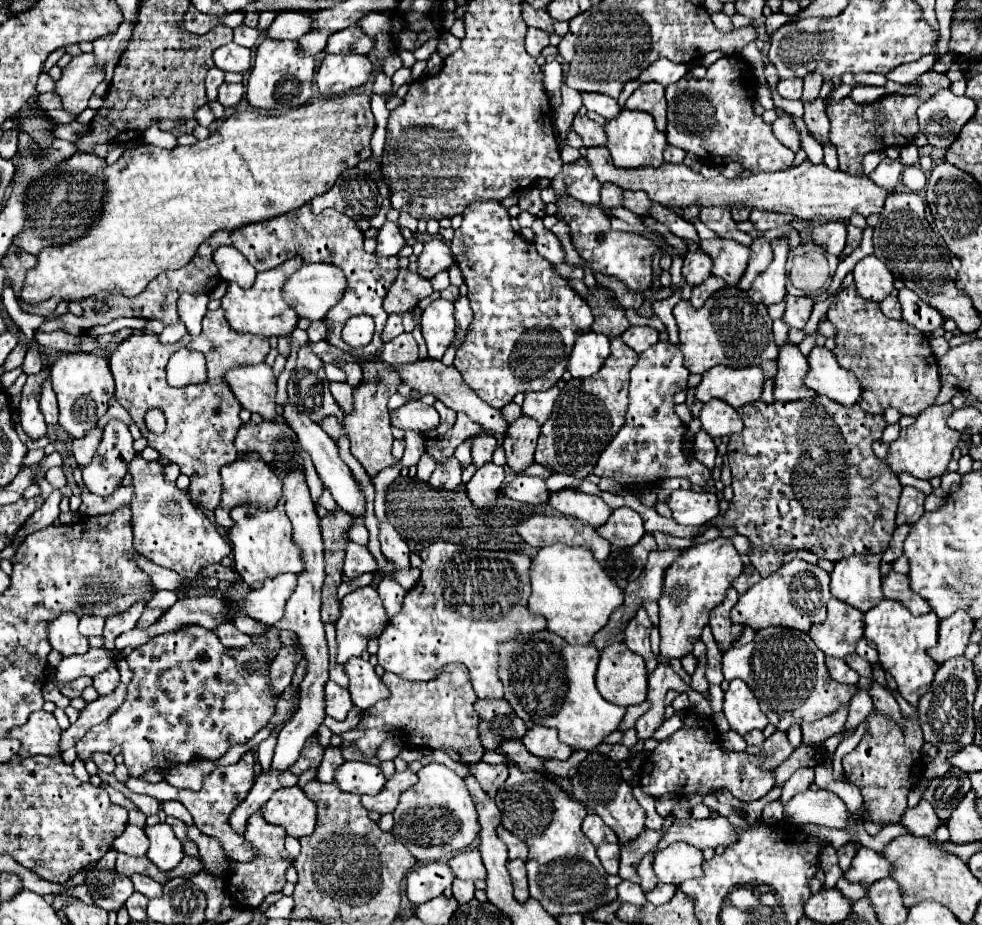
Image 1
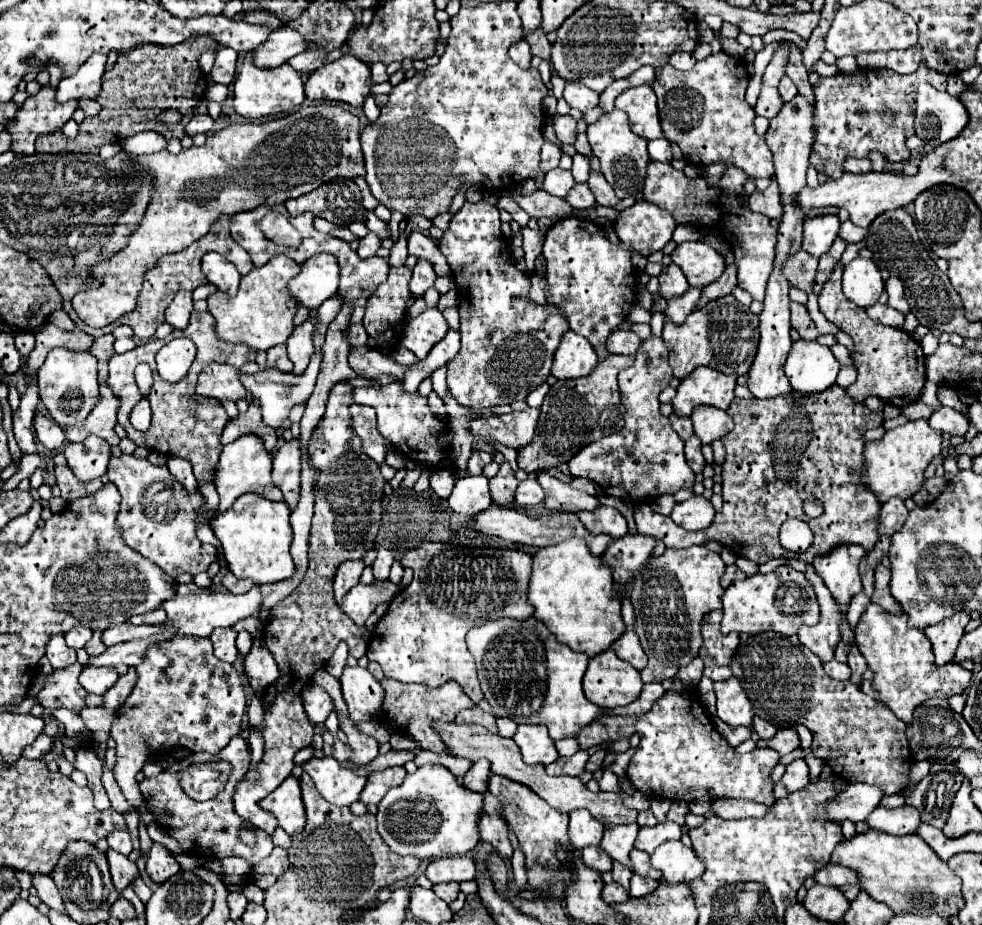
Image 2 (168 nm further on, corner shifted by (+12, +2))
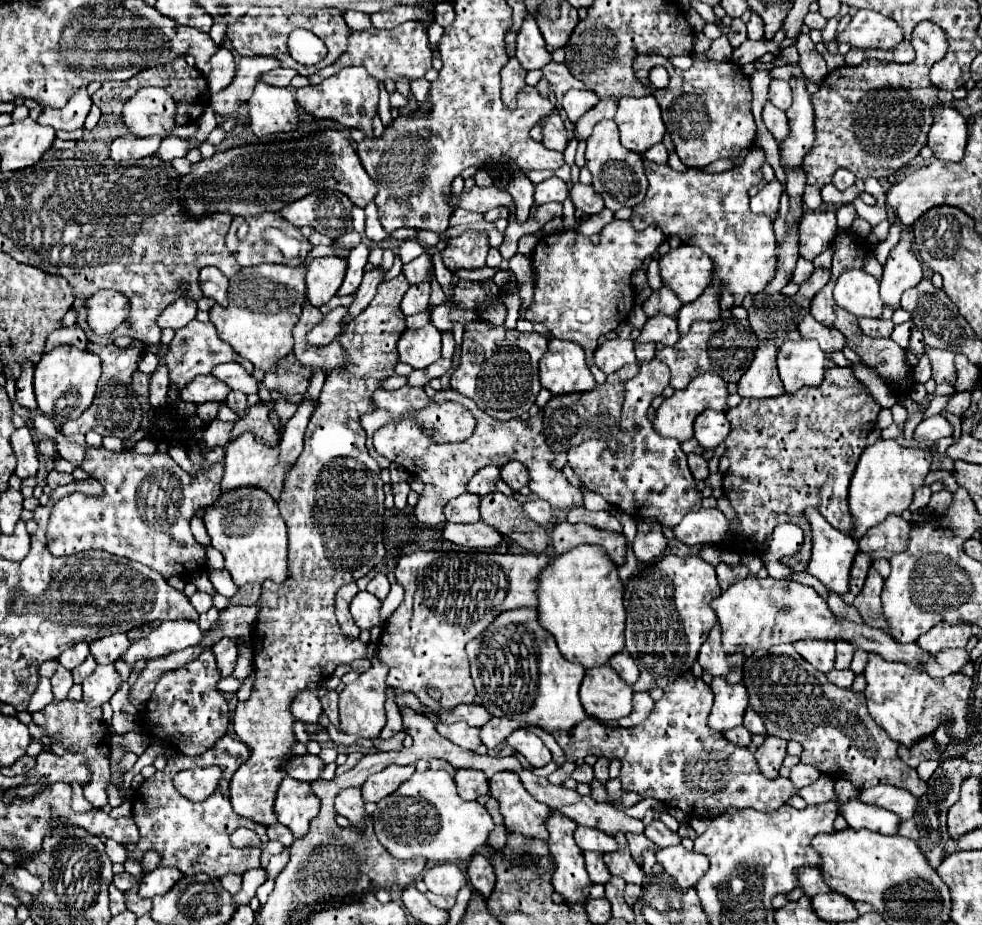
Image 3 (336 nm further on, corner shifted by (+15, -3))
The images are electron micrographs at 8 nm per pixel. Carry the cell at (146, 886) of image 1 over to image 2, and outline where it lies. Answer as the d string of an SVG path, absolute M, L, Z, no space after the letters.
M136 878L134 882L132 882L132 888L134 888L134 892L136 892L136 896L146 904L148 900L150 900L150 896L152 896L152 890L142 882L142 878Z

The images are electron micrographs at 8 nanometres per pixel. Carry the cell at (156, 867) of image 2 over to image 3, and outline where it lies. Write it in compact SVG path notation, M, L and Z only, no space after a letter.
M155 869L143 877L139 885L139 895L147 899L151 899L153 895L163 895L177 883L177 879L181 879L181 871L177 869Z

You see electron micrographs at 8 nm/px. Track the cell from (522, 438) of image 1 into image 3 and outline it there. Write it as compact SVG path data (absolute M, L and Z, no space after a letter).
M501 491L481 497L481 519L531 553L543 553L549 543L547 531L521 511L521 503L515 497L507 497Z

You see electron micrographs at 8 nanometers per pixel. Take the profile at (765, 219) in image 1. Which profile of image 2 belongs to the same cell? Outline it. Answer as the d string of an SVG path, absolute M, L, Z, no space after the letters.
M772 176L772 184L762 190L750 194L750 210L760 212L768 218L780 218L782 216L782 204L780 204L780 188L777 180Z

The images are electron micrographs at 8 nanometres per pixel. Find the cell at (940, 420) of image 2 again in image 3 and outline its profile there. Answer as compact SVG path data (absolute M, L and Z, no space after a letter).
M935 415L929 417L925 421L921 421L915 429L915 439L917 441L939 441L943 437L951 437L953 435L953 425L943 417L943 415Z

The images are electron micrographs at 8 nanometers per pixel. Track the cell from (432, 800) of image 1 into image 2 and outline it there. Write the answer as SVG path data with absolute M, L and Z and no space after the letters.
M426 764L414 774L406 774L404 782L390 788L380 800L376 814L378 832L398 856L428 860L440 856L464 856L480 842L478 820L482 806L482 794L460 786L448 768Z

